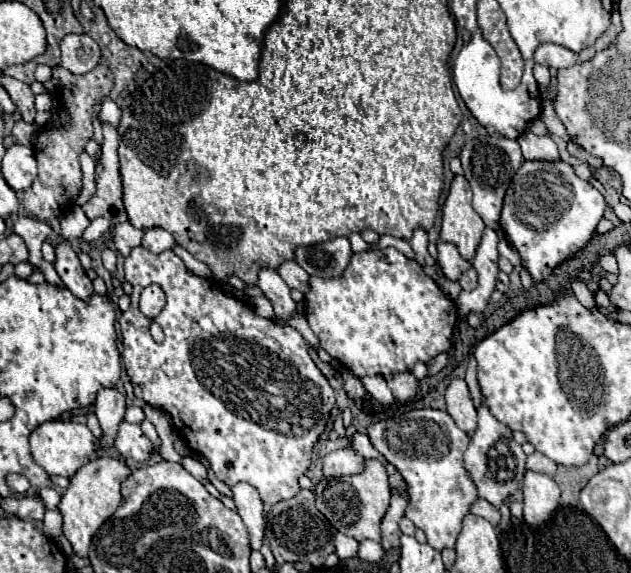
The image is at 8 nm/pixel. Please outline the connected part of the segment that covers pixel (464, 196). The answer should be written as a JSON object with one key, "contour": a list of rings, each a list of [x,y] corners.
{"contour":[[[455,176],[451,182],[451,192],[443,206],[441,240],[457,246],[465,260],[475,256],[477,244],[481,242],[485,224],[481,216],[471,206],[471,188],[465,176]]]}

